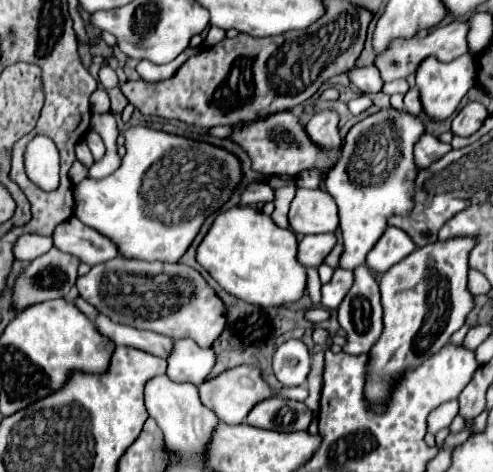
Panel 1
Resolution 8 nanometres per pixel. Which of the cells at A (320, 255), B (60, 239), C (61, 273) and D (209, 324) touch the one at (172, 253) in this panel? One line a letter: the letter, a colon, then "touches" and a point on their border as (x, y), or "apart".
A: apart
B: touches (99, 232)
C: apart
D: touches (148, 260)

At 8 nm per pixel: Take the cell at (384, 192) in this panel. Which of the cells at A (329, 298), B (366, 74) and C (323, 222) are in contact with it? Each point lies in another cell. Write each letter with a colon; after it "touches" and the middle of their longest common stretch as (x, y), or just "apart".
A: touches (346, 267)
B: apart
C: touches (336, 204)

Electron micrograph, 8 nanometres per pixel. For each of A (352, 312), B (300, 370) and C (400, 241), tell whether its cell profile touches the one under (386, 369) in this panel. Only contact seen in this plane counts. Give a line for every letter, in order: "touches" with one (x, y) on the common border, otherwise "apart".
A: touches (382, 313)
B: apart
C: touches (397, 262)

